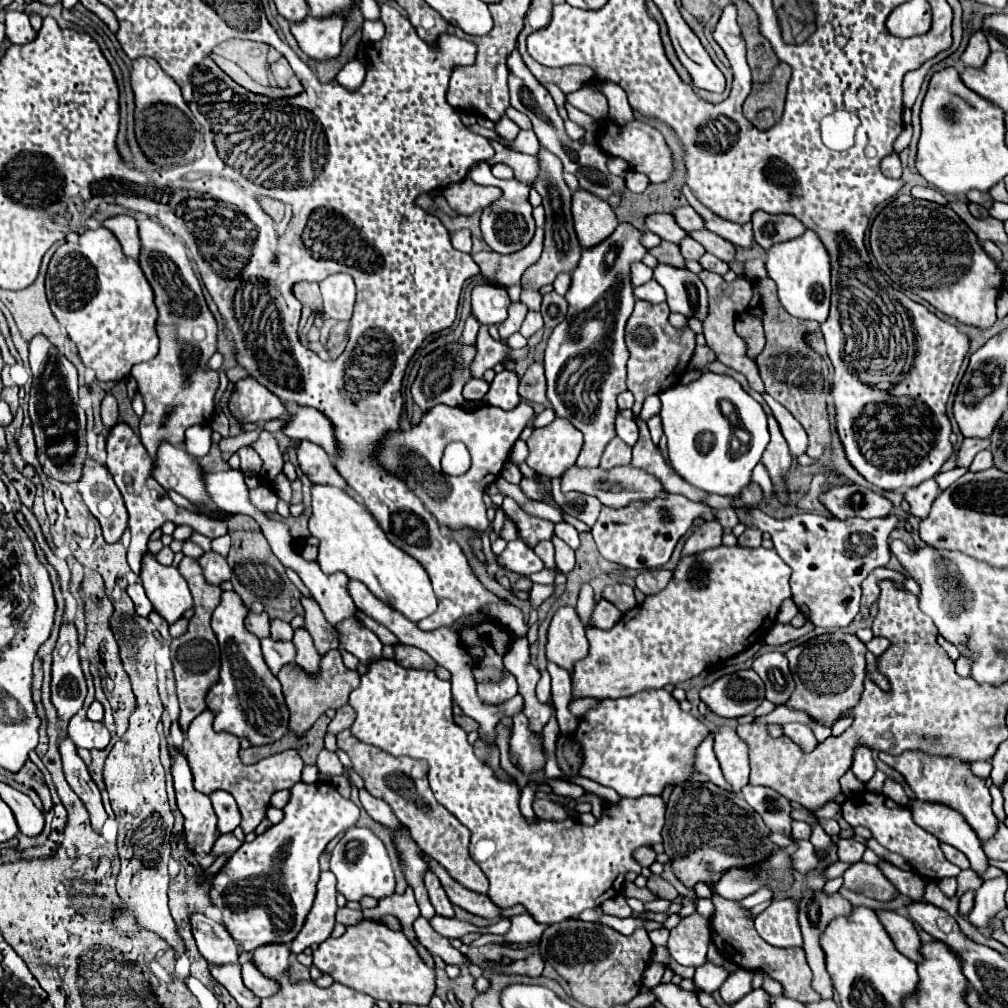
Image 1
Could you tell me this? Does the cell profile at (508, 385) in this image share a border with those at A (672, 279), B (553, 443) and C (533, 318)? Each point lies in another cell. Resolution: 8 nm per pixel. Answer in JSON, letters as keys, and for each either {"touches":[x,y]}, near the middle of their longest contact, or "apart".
{"A":"apart","B":"apart","C":"apart"}

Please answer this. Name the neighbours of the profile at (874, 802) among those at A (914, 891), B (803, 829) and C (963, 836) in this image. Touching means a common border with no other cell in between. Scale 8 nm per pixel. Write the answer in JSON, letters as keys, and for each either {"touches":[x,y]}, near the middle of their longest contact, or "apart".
{"A":{"touches":[917,874]},"B":"apart","C":{"touches":[920,826]}}

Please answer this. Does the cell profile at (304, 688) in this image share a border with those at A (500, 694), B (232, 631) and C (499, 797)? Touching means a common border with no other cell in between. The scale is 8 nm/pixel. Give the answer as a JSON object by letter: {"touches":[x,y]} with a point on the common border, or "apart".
{"A":"apart","B":{"touches":[285,702]},"C":{"touches":[354,689]}}

